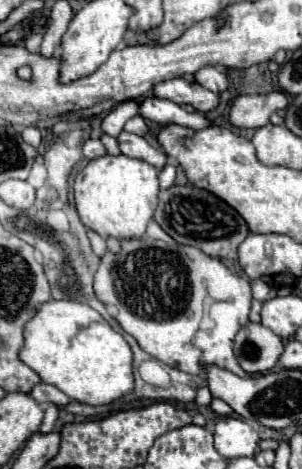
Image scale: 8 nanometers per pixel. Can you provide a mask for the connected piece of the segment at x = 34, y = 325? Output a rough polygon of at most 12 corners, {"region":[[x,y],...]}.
{"region":[[46,301],[20,361],[72,401],[132,391],[132,351],[86,303]]}

